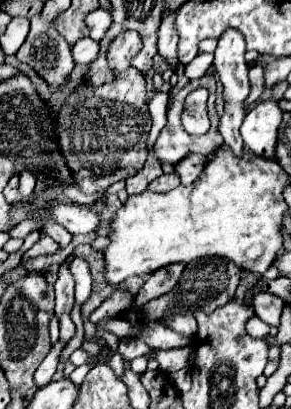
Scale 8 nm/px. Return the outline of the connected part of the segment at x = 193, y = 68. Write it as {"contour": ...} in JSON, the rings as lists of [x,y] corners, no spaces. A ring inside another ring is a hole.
{"contour":[[[198,54],[194,58],[194,62],[190,62],[190,64],[184,66],[184,74],[190,80],[198,80],[198,78],[202,78],[208,72],[208,68],[212,66],[212,62],[214,62],[214,56],[212,54]]]}

